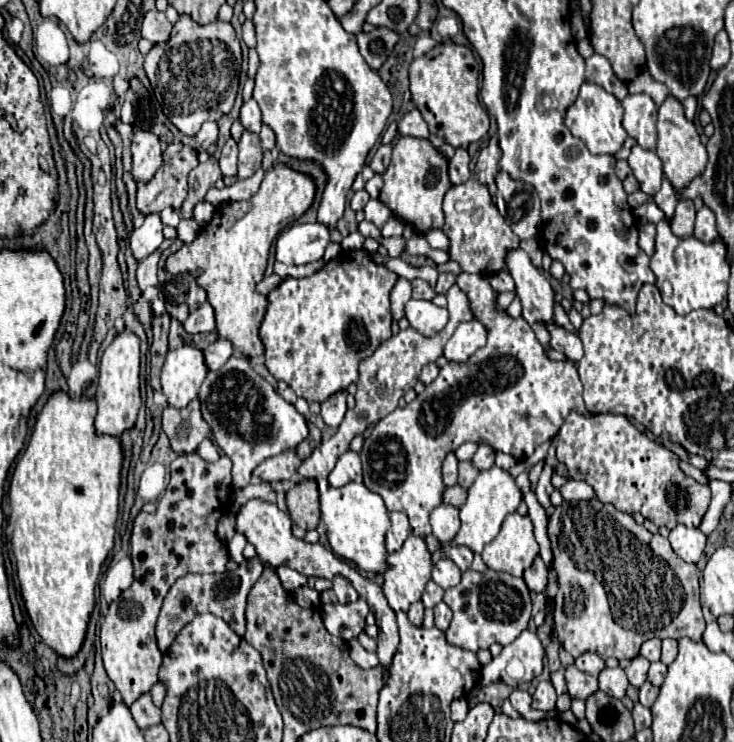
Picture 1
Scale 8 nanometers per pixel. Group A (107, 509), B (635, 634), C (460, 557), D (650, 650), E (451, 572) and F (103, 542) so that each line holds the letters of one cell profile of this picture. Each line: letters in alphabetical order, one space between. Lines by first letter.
A F
B
C
D
E

